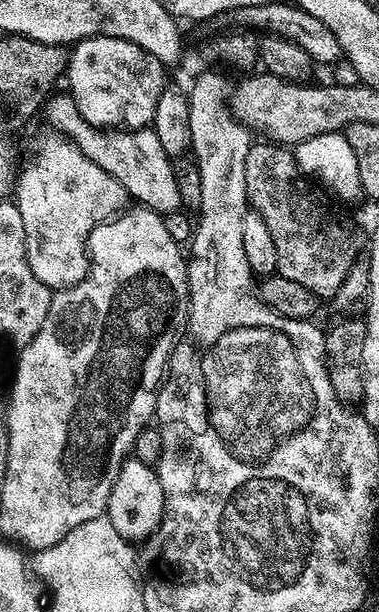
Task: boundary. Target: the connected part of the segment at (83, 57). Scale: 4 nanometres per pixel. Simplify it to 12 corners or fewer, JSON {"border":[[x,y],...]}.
{"border":[[86,37],[66,88],[91,125],[155,120],[165,66],[134,40]]}

